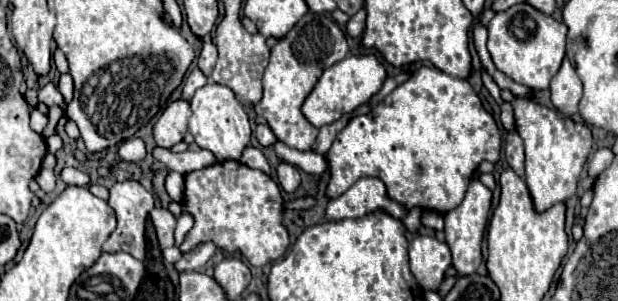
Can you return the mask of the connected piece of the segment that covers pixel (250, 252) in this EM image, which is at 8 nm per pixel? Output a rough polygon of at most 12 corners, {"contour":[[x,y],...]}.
{"contour":[[237,161],[185,175],[181,251],[217,241],[251,265],[289,247],[279,185]]}

